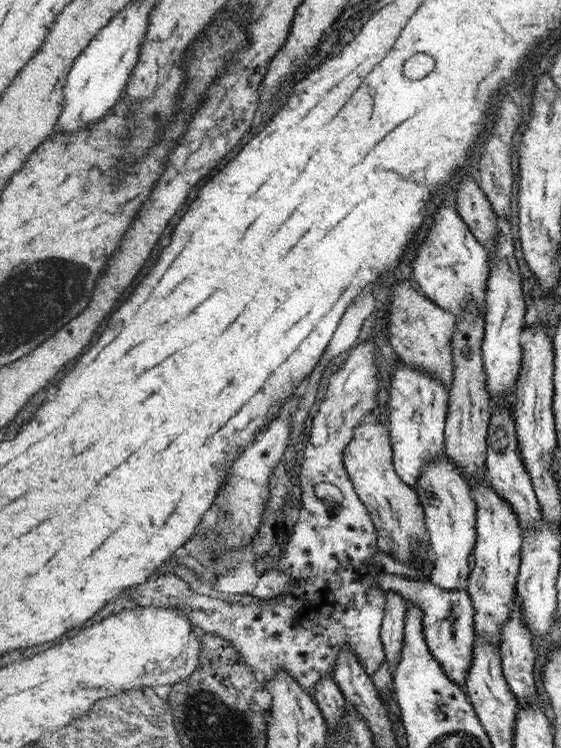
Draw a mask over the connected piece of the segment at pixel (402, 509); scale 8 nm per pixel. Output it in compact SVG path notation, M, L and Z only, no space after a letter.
M363 419L353 431L353 440L345 450L345 465L361 501L372 515L373 525L377 531L378 549L406 566L413 564L415 552L412 551L412 547L417 542L429 544L425 509L420 496L397 473L393 462L392 440L381 420L371 424L364 423Z

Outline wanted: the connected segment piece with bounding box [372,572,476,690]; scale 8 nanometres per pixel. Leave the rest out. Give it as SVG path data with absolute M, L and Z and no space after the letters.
M383 572L375 574L372 584L386 592L392 590L403 595L406 604L417 602L418 606L424 607L425 641L429 645L430 654L441 663L449 678L464 690L473 664L473 646L476 641L475 609L466 586L462 589L446 590L445 587L440 587L432 581L414 581L404 576Z

